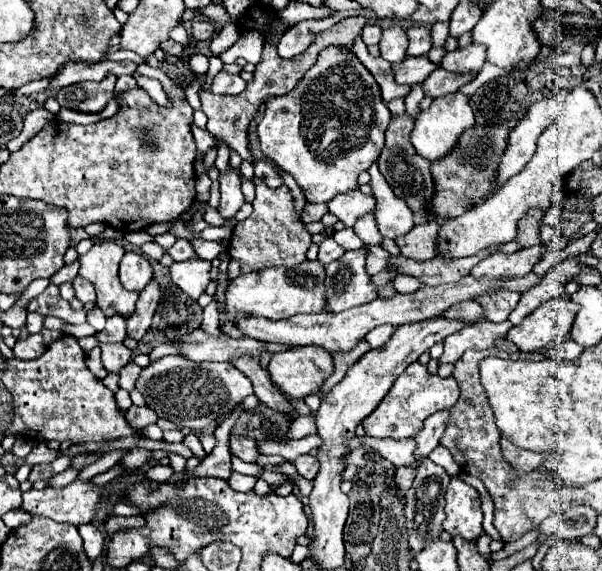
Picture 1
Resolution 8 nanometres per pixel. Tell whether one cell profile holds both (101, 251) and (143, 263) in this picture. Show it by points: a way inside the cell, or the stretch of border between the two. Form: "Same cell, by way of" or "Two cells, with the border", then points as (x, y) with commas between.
Two cells, with the border (126, 250), (120, 265), (121, 283), (126, 287), (126, 290), (139, 293)

